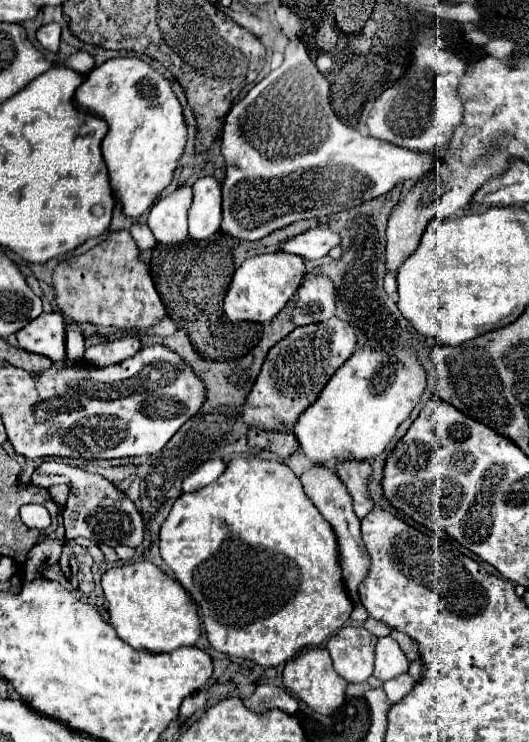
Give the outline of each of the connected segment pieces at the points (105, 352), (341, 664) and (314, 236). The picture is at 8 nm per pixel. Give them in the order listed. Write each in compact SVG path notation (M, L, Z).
M124 337L112 343L100 343L100 345L92 345L86 349L84 353L84 361L88 361L90 365L114 365L114 363L122 363L124 359L132 357L136 351L140 349L140 341L136 337Z
M346 625L336 631L326 643L326 649L330 651L330 657L334 661L334 669L346 681L366 681L374 671L372 663L376 639L378 637L372 635L366 627Z
M316 227L282 243L282 251L294 253L306 259L320 259L320 257L326 257L328 251L338 245L340 245L340 235L336 235L336 231L328 227Z

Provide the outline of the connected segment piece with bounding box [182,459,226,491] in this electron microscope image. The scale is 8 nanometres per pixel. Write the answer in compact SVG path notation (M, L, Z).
M210 459L210 461L202 463L192 475L188 475L182 481L182 491L198 491L198 489L210 485L212 481L216 481L222 475L224 467L226 465L222 459Z

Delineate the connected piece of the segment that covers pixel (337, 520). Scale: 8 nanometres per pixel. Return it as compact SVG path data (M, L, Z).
M312 467L310 471L306 471L302 475L300 481L304 485L306 495L312 499L312 503L318 507L318 511L322 513L322 517L330 523L330 527L336 533L338 557L340 557L340 569L342 569L342 583L346 587L348 597L352 599L352 603L354 605L360 605L358 587L368 577L370 559L368 559L368 551L364 547L364 541L360 537L360 519L352 511L352 497L348 495L348 491L342 485L342 481L338 479L338 475L332 469L328 471L328 467Z

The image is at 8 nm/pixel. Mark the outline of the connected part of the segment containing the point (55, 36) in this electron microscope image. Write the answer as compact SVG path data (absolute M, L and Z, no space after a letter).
M50 23L50 25L42 25L36 31L36 39L42 47L46 47L48 51L58 51L60 45L60 25L58 23Z

